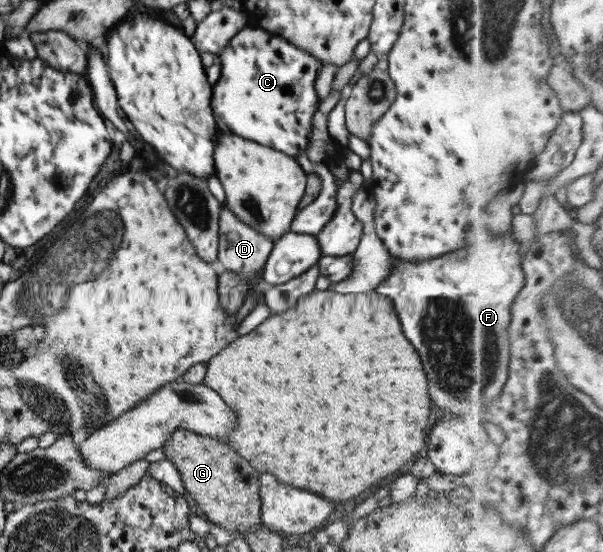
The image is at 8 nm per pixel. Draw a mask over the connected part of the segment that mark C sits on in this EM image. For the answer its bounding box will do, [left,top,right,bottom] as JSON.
[210,26,321,158]

